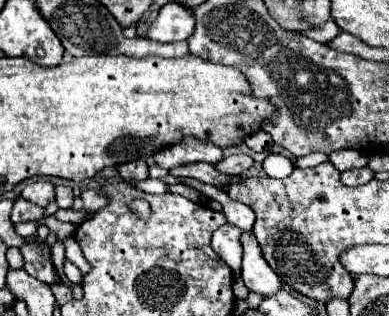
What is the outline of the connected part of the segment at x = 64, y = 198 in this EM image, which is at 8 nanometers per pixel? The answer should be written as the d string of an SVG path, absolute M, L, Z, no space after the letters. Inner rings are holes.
M56 187L56 203L58 203L58 207L70 209L72 201L74 201L74 195L72 195L70 187Z

